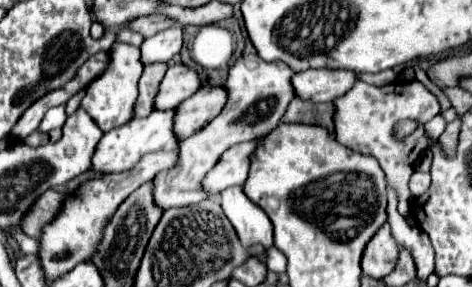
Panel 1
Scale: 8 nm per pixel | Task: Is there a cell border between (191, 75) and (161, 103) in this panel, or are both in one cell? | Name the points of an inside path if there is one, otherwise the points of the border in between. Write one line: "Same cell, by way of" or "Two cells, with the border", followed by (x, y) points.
Same cell, by way of (176, 88)

